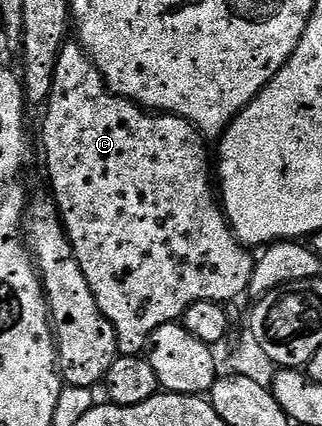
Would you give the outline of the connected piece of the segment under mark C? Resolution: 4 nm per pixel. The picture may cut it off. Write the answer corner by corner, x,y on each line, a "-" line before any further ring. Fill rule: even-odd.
67,40
63,45
60,55
54,64
54,78
52,79
52,91
50,92
49,101
45,102
44,110
46,114
42,117
42,153
46,156
46,173
50,176
50,189
52,200
58,206
58,216
62,218
62,226
66,228
66,233
70,236
70,245
74,248
76,259
80,263
80,271
84,271
84,279
88,279
88,287
92,287
92,295
96,299
96,303
100,307
100,311
108,319
108,323
112,323
112,327
118,336
118,352
124,357
137,357
146,348
146,344
150,342
152,331
156,331
165,325
173,325
181,322
182,317
188,311
188,307
192,303
200,303
201,301
217,301
219,303
231,303
237,299
241,293
245,294
250,287
250,280
252,279
252,271
254,270
254,262
256,260
255,254
251,252
247,246
239,243
234,237
233,231
230,230
230,222
226,219
226,212
222,210
219,198
216,196
216,185
212,180
212,157
206,154
207,138
192,122
183,117
177,117
175,113
155,113
149,109
143,109
141,105
137,105
135,101
130,101
126,97
119,97
118,94
113,93
106,85
106,81
102,78
102,73
94,66
94,59
86,54
85,49
78,44
77,40

